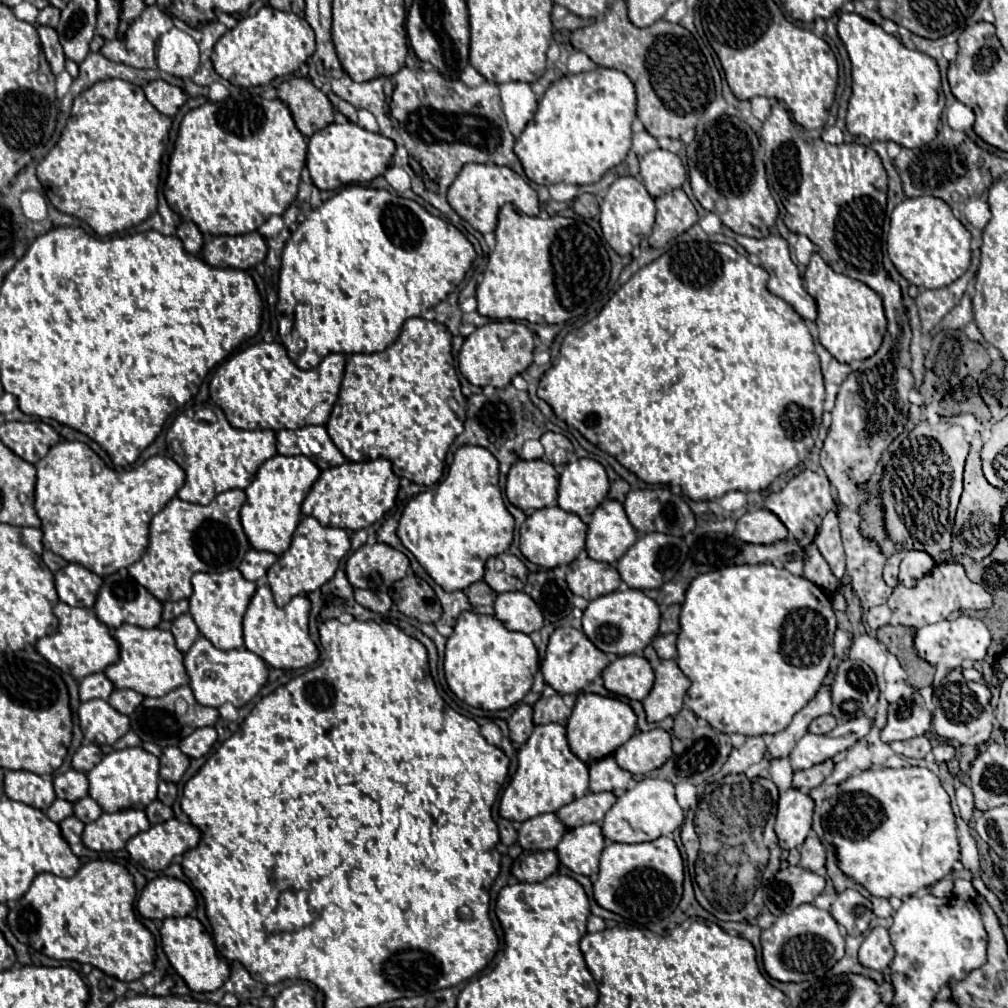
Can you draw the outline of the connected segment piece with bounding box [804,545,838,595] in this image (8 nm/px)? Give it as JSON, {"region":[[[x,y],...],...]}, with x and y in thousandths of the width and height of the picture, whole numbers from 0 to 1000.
{"region":[[[806,541],[802,545],[802,553],[798,559],[798,572],[806,578],[810,578],[812,582],[815,582],[821,590],[829,588],[831,582],[831,574],[825,570],[823,561],[819,559],[819,555],[813,551],[813,547],[810,545],[810,541]]]}

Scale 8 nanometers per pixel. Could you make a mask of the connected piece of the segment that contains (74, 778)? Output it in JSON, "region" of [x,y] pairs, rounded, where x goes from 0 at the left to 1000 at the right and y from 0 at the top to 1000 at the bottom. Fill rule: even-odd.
{"region":[[[69,763],[69,765],[54,771],[54,783],[56,783],[56,789],[60,793],[65,793],[65,795],[73,797],[73,795],[77,795],[77,793],[87,789],[85,769],[81,765]]]}

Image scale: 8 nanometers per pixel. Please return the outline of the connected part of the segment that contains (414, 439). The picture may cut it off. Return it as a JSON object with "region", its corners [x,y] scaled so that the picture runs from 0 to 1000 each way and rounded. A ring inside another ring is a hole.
{"region":[[[411,314],[401,320],[395,338],[379,350],[353,350],[345,356],[337,392],[323,426],[331,441],[345,457],[367,457],[381,453],[389,459],[395,473],[429,483],[440,469],[444,443],[460,426],[460,412],[462,394],[456,388],[456,378],[450,366],[446,328],[435,318]]]}

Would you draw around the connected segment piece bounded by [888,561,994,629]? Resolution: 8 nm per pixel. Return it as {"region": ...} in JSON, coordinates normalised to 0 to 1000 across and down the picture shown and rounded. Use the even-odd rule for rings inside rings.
{"region":[[[931,559],[923,568],[919,568],[907,582],[887,582],[887,588],[881,594],[881,602],[885,604],[891,618],[901,622],[917,622],[923,618],[931,618],[940,614],[940,610],[948,604],[982,604],[986,600],[984,590],[970,578],[964,578],[956,563],[952,559]]]}

